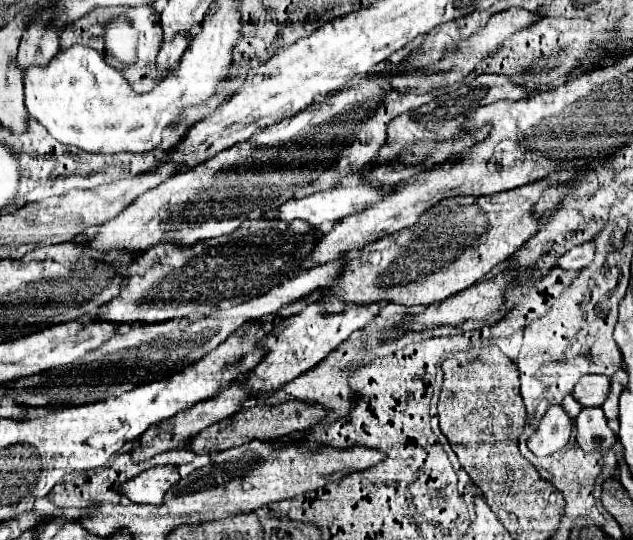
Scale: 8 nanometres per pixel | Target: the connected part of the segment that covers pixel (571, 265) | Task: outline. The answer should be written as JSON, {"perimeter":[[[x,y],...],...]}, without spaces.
{"perimeter":[[[584,243],[582,247],[576,245],[572,247],[566,255],[562,255],[554,267],[560,267],[564,271],[578,271],[578,269],[584,269],[594,257],[594,245],[592,243]]]}

